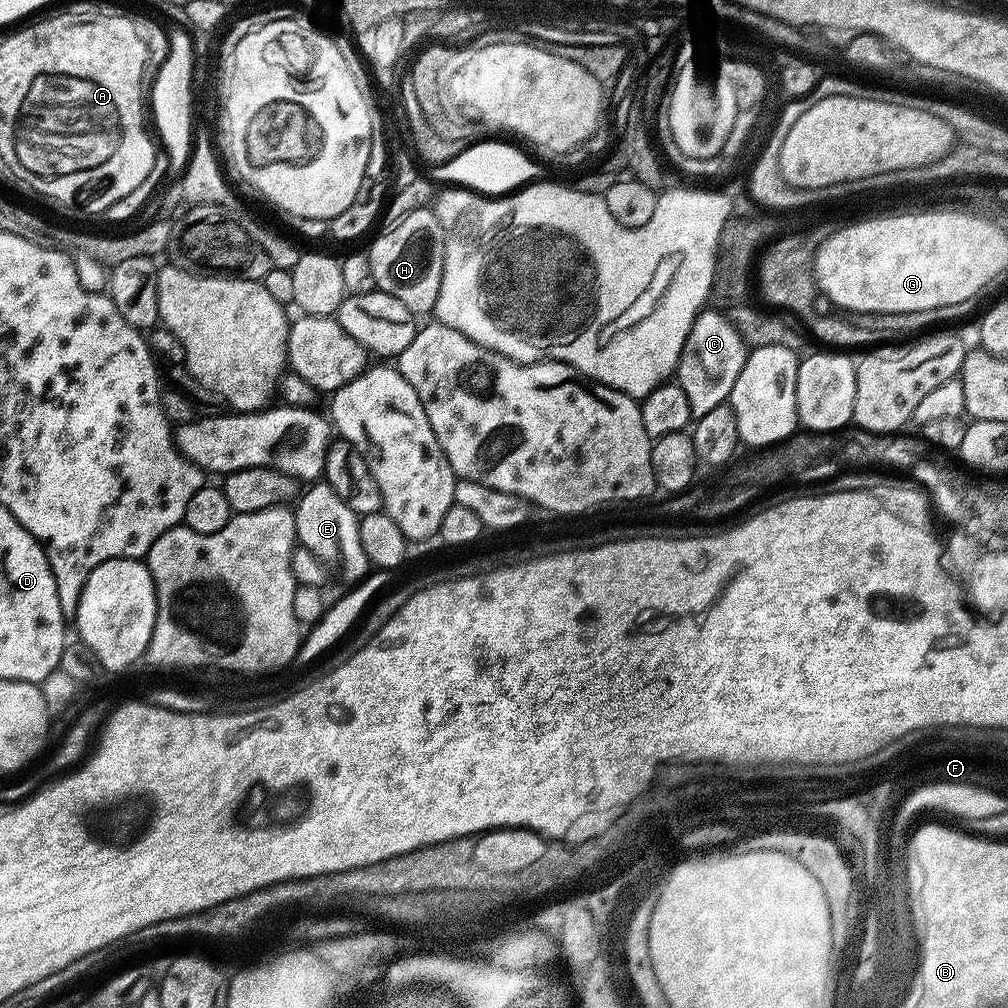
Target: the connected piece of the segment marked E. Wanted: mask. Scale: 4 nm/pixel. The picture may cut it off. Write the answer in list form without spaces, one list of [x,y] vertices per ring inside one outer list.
[[[316,482],[309,488],[312,489],[304,497],[299,497],[300,505],[295,505],[294,508],[297,541],[327,565],[337,564],[344,571],[346,579],[359,581],[362,576],[360,564],[367,565],[368,559],[362,550],[359,535],[354,531],[358,524],[356,513],[350,510],[350,506],[346,506],[342,498],[338,498],[338,494],[334,494],[327,482]]]

